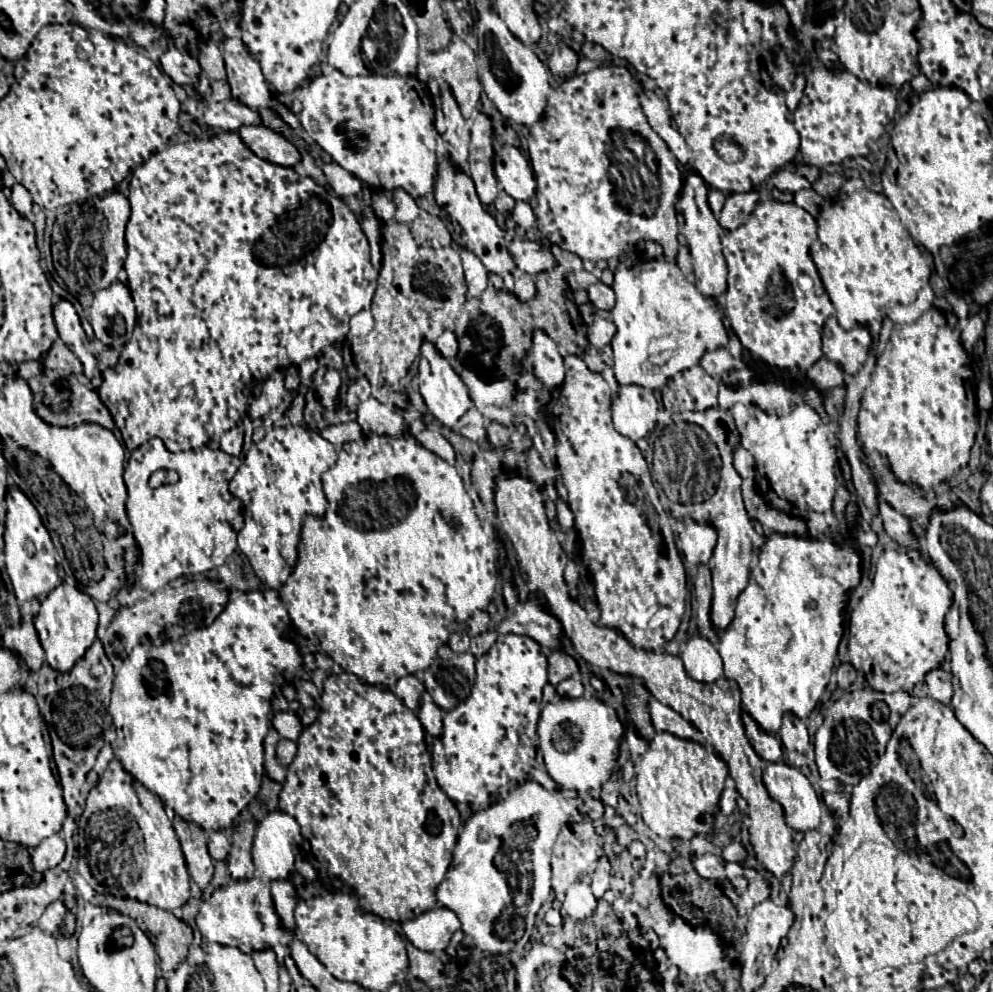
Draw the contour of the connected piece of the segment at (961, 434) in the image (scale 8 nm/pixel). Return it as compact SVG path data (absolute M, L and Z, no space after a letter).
M928 310L924 312L914 324L908 324L908 326L896 326L892 330L892 336L890 336L890 348L886 346L886 354L878 356L876 360L876 368L872 372L872 378L870 378L870 386L864 390L862 398L860 398L860 412L858 412L858 428L860 428L860 436L862 436L862 442L864 442L864 448L868 454L874 454L874 452L882 452L886 454L886 458L890 460L890 470L894 474L894 478L898 482L904 482L904 484L918 484L922 488L930 488L930 486L938 486L942 482L946 482L958 468L964 468L968 466L968 454L970 454L970 448L974 444L974 420L976 420L976 404L972 400L972 386L970 384L962 384L956 370L958 370L958 364L960 364L960 330L950 322L950 314L946 310Z

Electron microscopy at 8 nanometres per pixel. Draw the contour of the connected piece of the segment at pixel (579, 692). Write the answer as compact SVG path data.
M574 674L574 676L566 678L564 682L560 682L560 684L558 684L558 692L564 694L564 696L570 696L570 698L580 698L580 696L584 696L584 688L582 688L580 676Z

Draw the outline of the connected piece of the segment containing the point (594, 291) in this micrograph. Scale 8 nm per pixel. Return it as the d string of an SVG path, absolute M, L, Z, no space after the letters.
M594 282L588 288L588 302L602 312L610 312L616 304L616 298L614 298L614 292L610 286L606 286L602 282Z

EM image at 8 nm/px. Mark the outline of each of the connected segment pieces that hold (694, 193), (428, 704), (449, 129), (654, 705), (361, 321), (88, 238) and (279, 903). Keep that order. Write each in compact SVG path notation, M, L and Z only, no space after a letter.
M690 174L684 182L684 190L682 190L682 198L680 198L680 210L682 210L684 220L686 220L682 234L684 234L684 244L688 246L688 252L692 256L696 288L708 300L718 300L728 288L728 270L726 270L726 260L722 256L722 248L720 248L724 228L720 228L714 212L708 208L708 196L706 194L708 194L708 190L706 190L704 180L696 174Z
M422 698L416 714L418 714L424 730L430 736L438 736L440 734L440 730L442 730L442 710L430 698Z
M450 96L442 98L442 112L446 122L446 132L442 134L442 140L456 150L458 156L448 156L450 164L456 168L464 168L468 160L468 144L470 144L470 124L458 110L456 102Z
M650 698L648 702L648 712L650 712L650 718L652 718L652 726L656 730L664 730L664 732L670 732L670 734L676 734L680 738L686 738L686 740L694 740L694 742L700 742L704 744L704 736L700 734L698 728L694 728L688 720L684 720L678 712L674 712L670 706Z
M372 304L369 312L361 311L355 315L349 323L350 330L347 336L347 344L351 349L352 356L354 358L354 352L352 352L352 346L350 346L350 336L366 336L372 328L374 328L374 314L372 314Z
M118 192L92 196L92 200L76 202L56 214L48 238L52 264L72 294L92 296L116 282L124 258L124 230L128 216L128 202Z
M290 880L270 882L270 888L272 888L272 900L274 900L274 908L276 908L278 920L280 920L280 924L284 926L284 930L292 932L292 930L294 930L292 910L294 910L294 906L296 906L296 902L298 902L296 890L294 890L294 886L292 886Z

